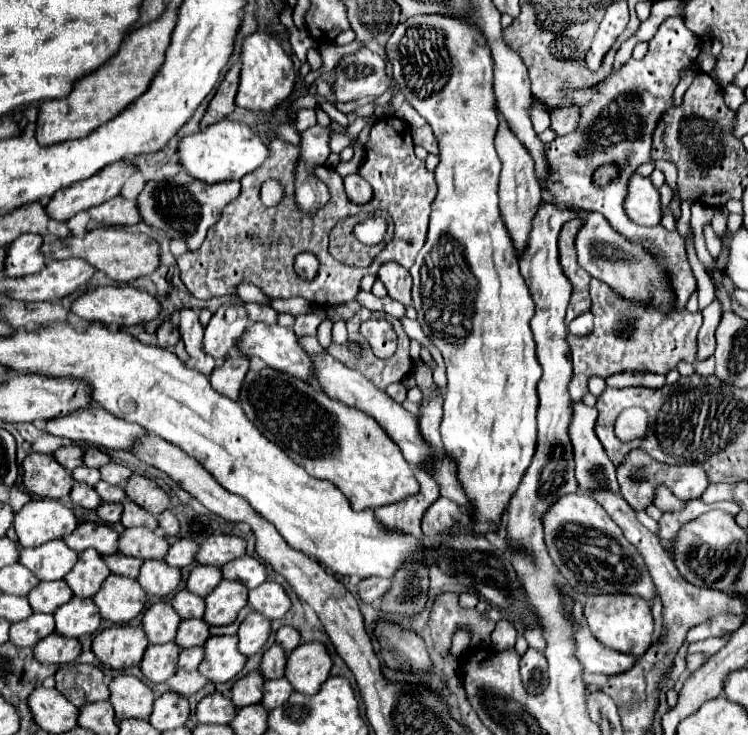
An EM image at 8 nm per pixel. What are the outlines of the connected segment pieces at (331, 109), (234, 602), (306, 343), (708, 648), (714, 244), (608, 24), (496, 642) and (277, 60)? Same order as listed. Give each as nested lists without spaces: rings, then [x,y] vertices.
[[[318,95],[318,103],[324,107],[324,111],[330,115],[330,119],[332,119],[334,123],[338,123],[338,125],[342,125],[342,127],[348,127],[348,125],[350,125],[348,117],[346,117],[344,113],[340,113],[340,111],[338,111],[334,105],[326,103],[326,101],[324,101],[324,97],[320,97],[320,95]]]
[[[222,581],[206,597],[204,621],[208,625],[230,625],[236,621],[242,607],[248,605],[248,589],[236,581]]]
[[[300,337],[298,339],[298,343],[304,347],[304,351],[306,353],[324,353],[324,347],[318,343],[318,339],[316,337]]]
[[[729,633],[722,637],[712,637],[712,639],[706,639],[706,641],[698,641],[698,643],[692,643],[688,651],[690,651],[690,653],[700,651],[707,656],[714,655],[714,653],[717,653],[724,645],[726,645],[730,637],[731,634]]]
[[[704,225],[704,241],[706,241],[706,249],[710,251],[710,255],[712,255],[714,259],[718,259],[718,255],[720,255],[720,239],[718,239],[718,235],[712,231],[710,225]]]
[[[616,1],[612,5],[608,5],[606,15],[596,31],[596,37],[586,53],[586,67],[590,67],[590,69],[600,67],[604,53],[612,47],[614,39],[618,35],[622,35],[622,31],[626,29],[626,23],[628,23],[628,5],[624,1]]]
[[[502,619],[496,623],[496,629],[492,633],[492,649],[496,651],[504,651],[504,649],[512,649],[516,641],[516,627],[510,619]]]
[[[252,33],[244,37],[242,53],[240,53],[240,83],[236,105],[250,111],[270,113],[282,101],[290,101],[296,89],[296,73],[292,69],[292,59],[280,47],[280,43],[270,33]]]

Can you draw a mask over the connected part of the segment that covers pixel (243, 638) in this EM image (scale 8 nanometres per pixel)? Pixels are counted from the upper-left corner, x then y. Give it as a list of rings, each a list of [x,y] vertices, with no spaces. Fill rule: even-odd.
[[[258,611],[248,613],[248,617],[242,621],[242,625],[238,629],[240,653],[244,653],[246,657],[258,653],[270,639],[270,633],[272,633],[272,627],[270,627],[268,617],[264,617]]]

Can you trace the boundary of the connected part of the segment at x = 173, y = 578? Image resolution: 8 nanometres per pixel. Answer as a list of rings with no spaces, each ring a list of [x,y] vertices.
[[[144,561],[138,581],[148,595],[166,597],[172,595],[182,579],[182,571],[170,567],[166,561]]]

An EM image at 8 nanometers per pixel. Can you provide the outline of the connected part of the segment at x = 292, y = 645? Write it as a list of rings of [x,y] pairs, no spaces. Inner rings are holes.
[[[282,627],[276,633],[276,643],[280,643],[288,653],[300,645],[300,631],[296,627]]]

